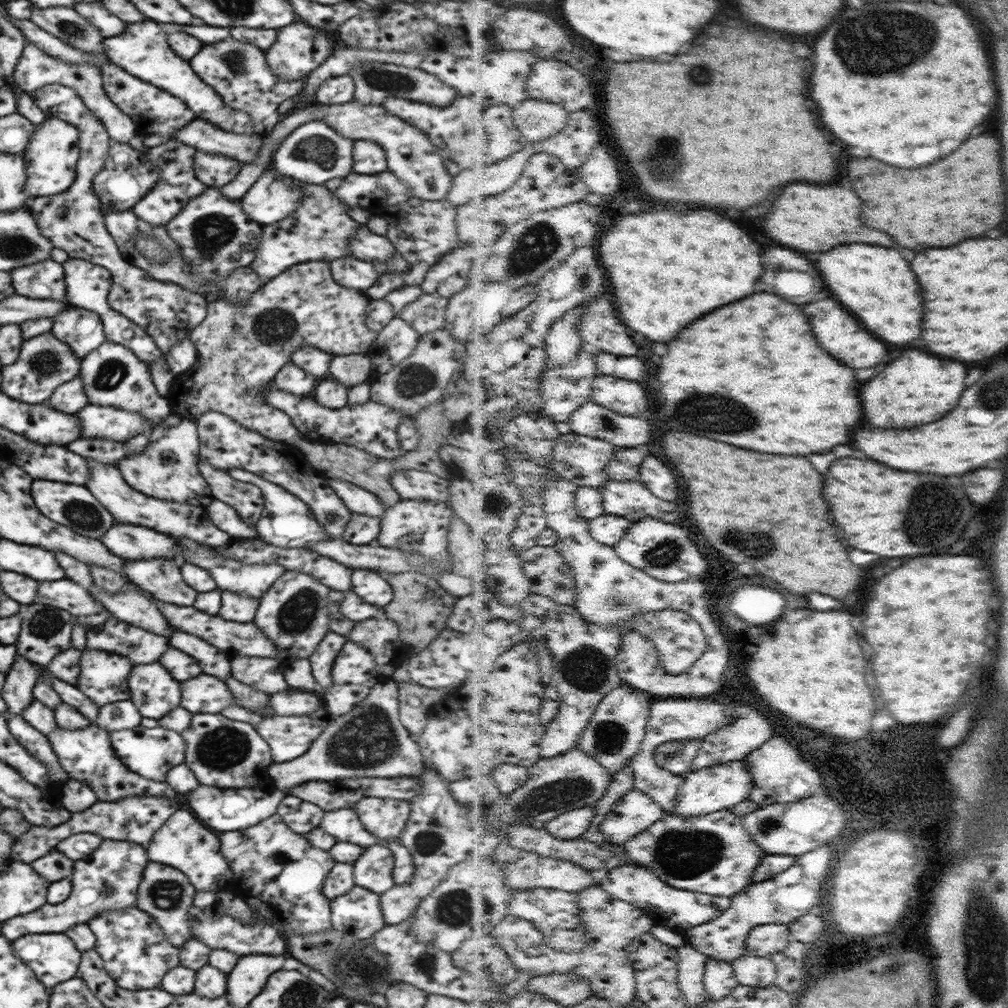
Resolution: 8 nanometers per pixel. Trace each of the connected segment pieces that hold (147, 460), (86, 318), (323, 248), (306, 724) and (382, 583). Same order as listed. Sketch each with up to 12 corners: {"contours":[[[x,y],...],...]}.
{"contours":[[[168,414],[118,461],[126,483],[206,508],[195,422]],[[68,308],[51,333],[80,361],[107,341],[100,317]],[[324,185],[263,226],[249,266],[265,280],[346,257],[360,229]],[[307,716],[263,718],[255,728],[273,762],[306,753],[333,719]],[[353,569],[352,591],[383,610],[394,597],[378,572]]]}

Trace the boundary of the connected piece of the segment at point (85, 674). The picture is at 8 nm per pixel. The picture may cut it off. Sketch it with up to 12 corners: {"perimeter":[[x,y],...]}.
{"perimeter":[[81,652],[76,688],[101,708],[131,698],[133,665],[118,654]]}

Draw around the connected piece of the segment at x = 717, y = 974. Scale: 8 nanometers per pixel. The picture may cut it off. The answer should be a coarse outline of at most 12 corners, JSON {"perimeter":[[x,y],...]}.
{"perimeter":[[710,958],[705,980],[711,1000],[740,986],[733,963]]}

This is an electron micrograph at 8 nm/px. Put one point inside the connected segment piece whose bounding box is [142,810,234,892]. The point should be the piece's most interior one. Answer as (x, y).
(181, 842)

